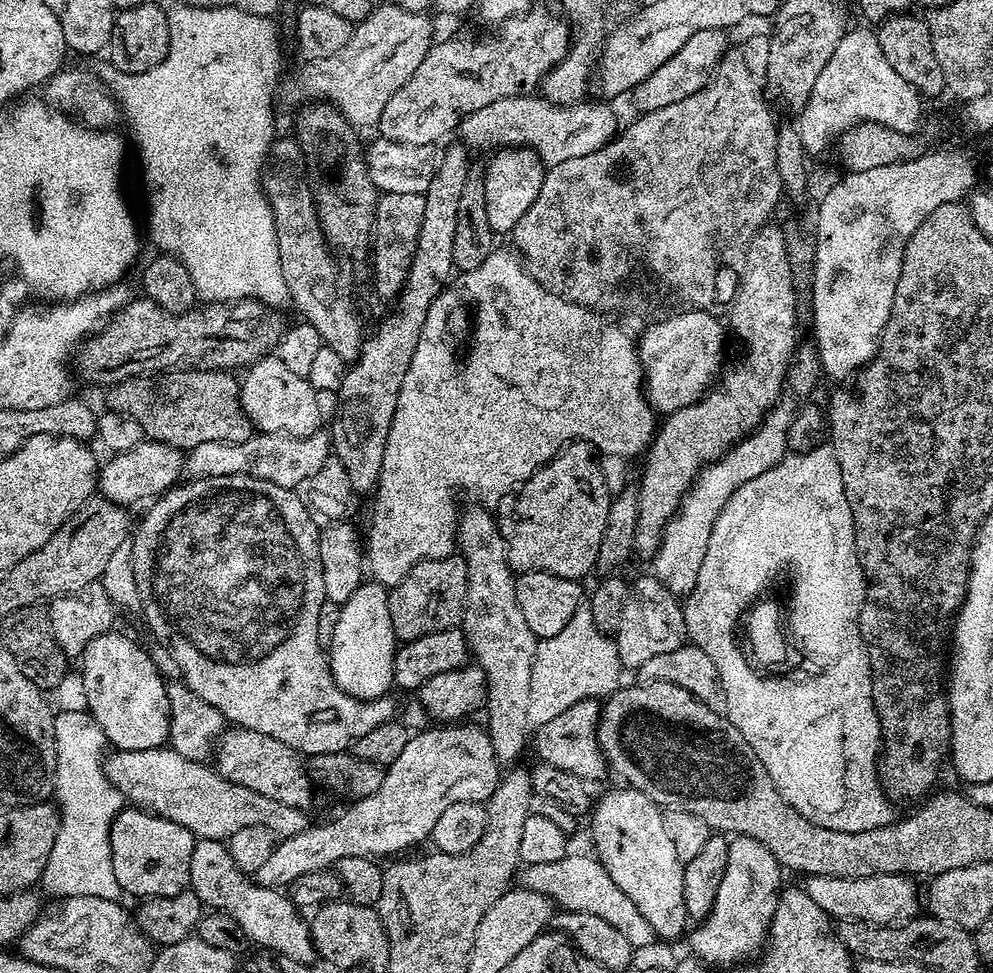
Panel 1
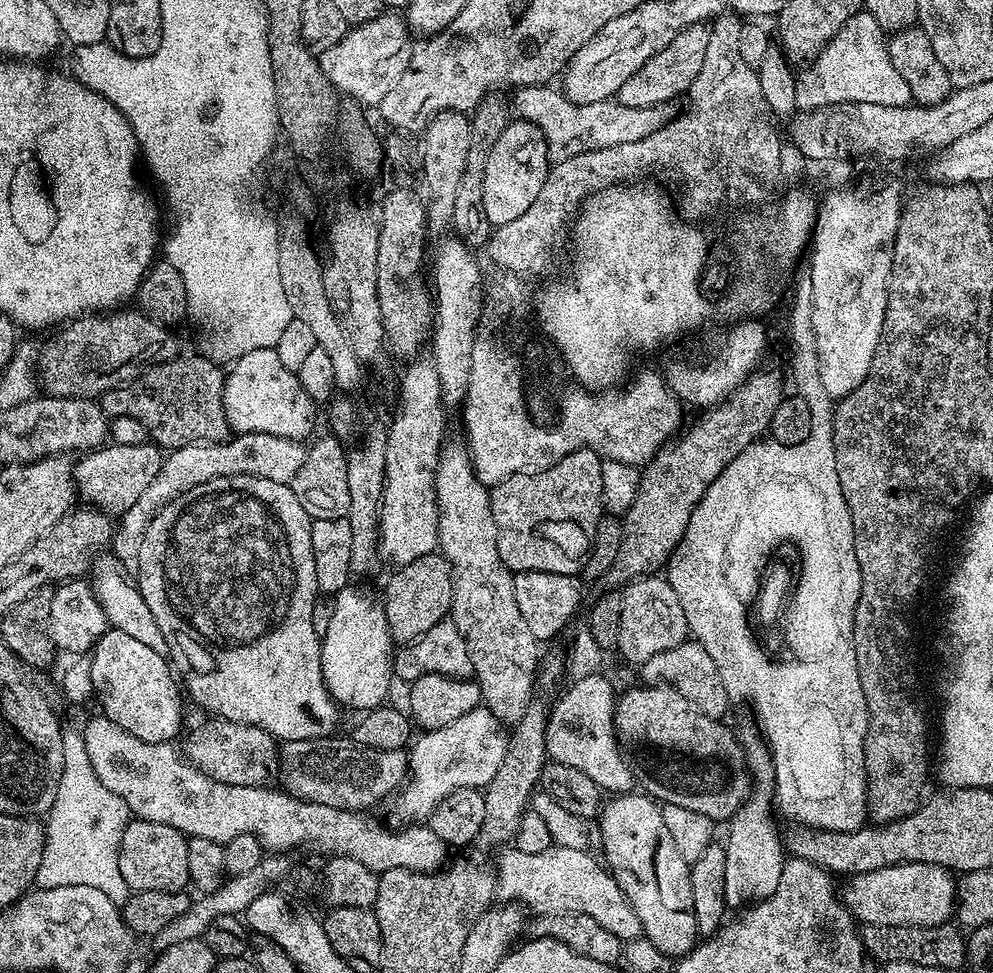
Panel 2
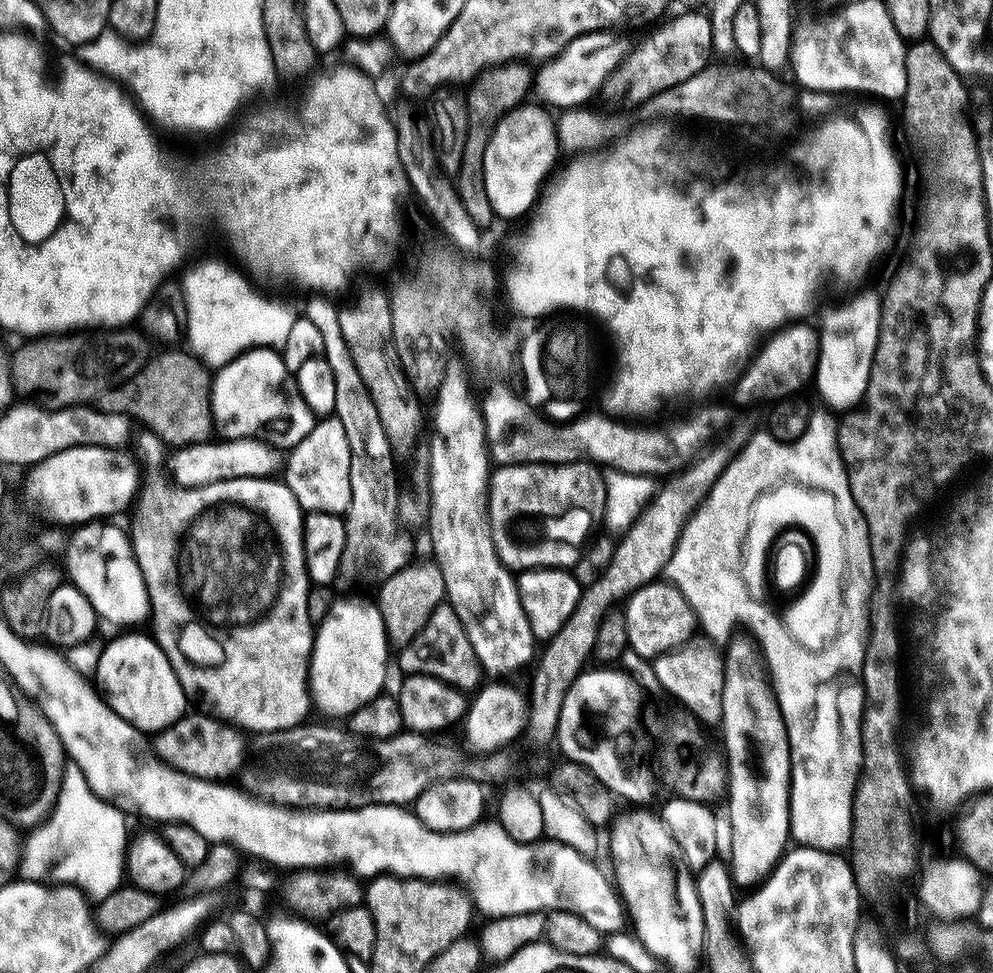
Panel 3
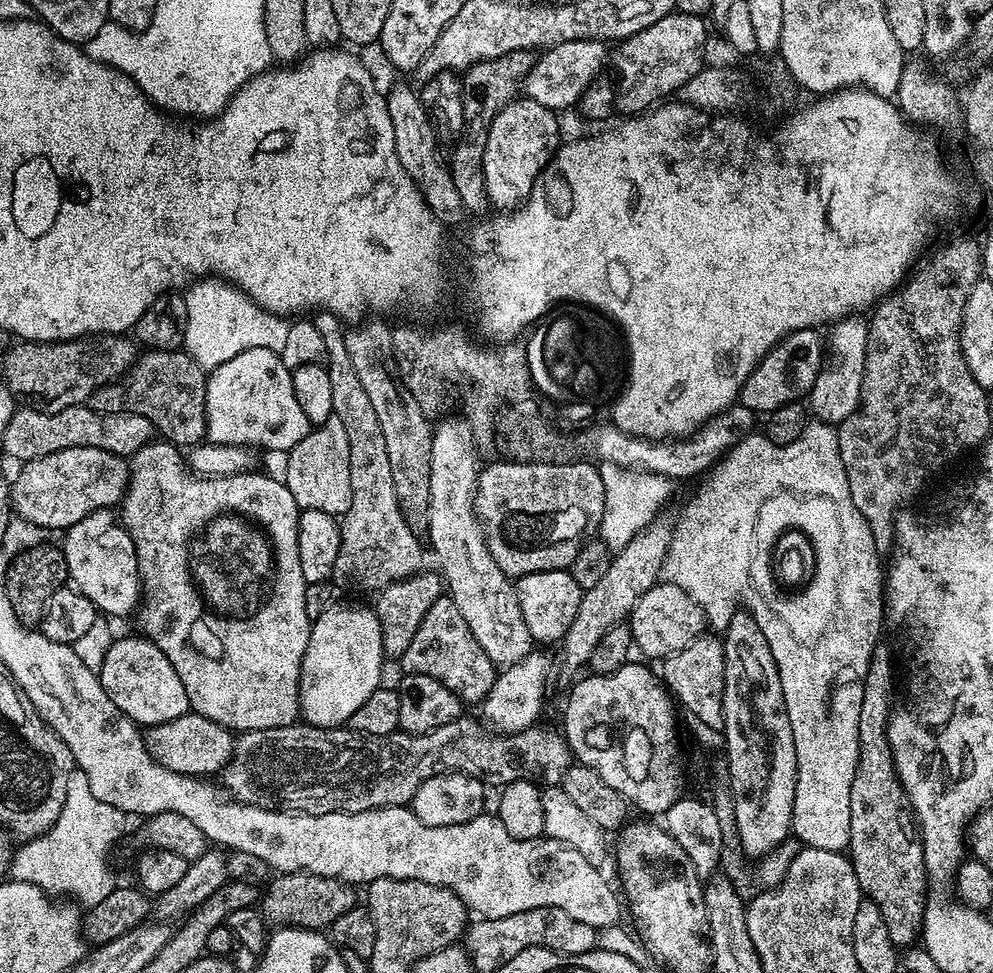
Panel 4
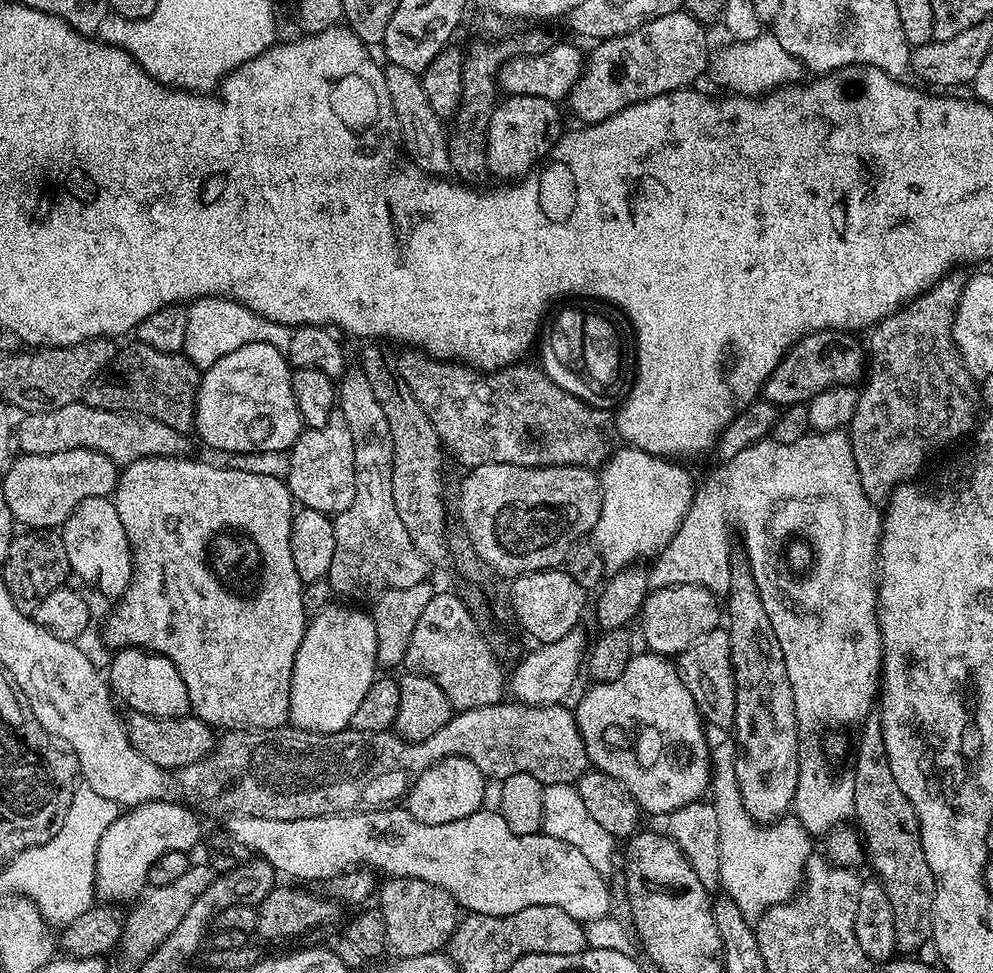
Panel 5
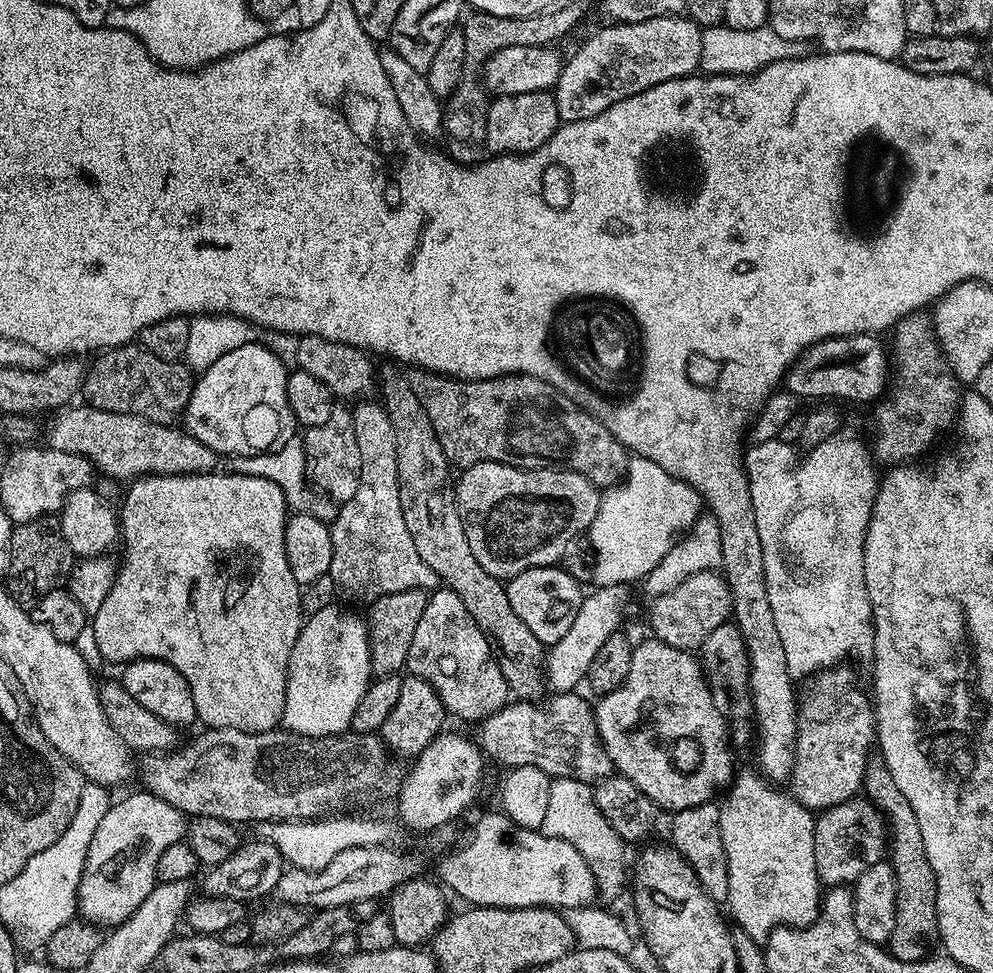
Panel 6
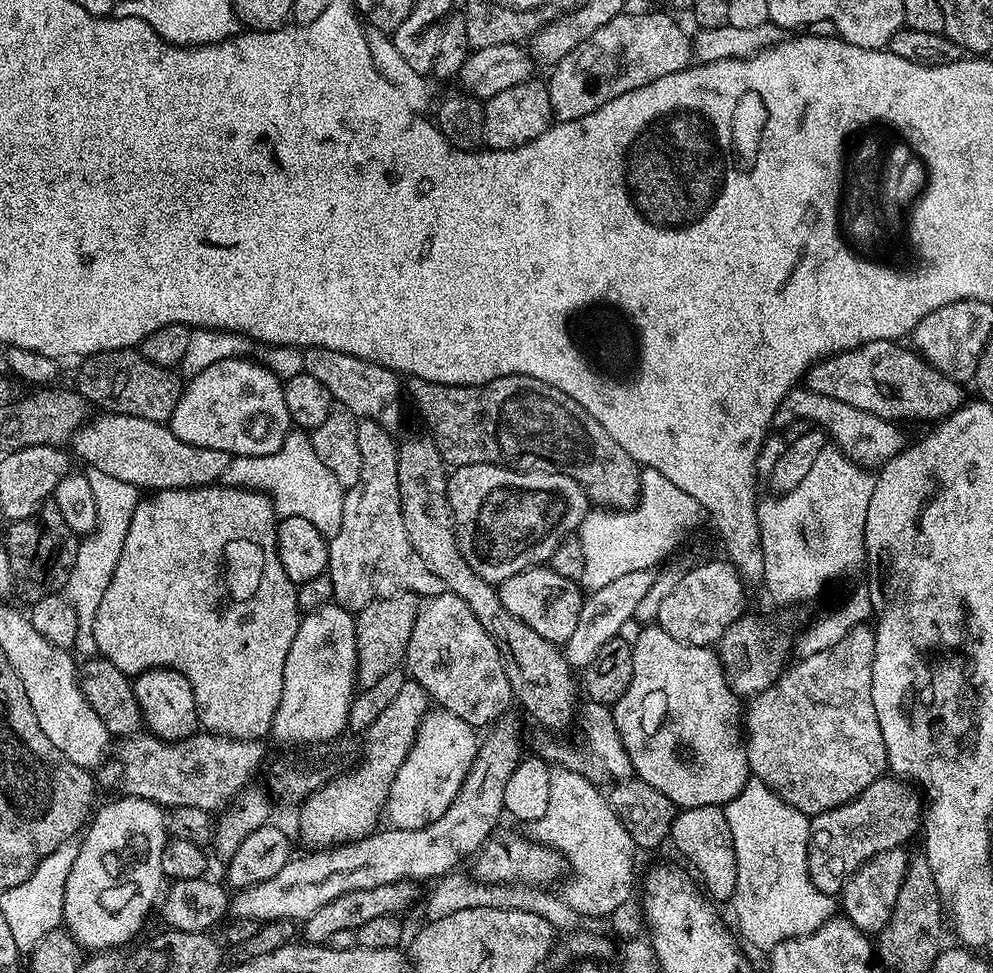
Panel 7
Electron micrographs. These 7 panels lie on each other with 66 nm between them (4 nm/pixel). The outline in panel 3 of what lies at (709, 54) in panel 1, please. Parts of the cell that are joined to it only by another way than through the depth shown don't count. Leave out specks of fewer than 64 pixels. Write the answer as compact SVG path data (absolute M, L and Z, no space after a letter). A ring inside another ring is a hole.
M702 11L684 12L673 20L665 19L661 28L656 28L640 45L633 47L625 56L622 63L612 71L610 78L604 83L602 96L613 100L616 104L633 104L639 106L646 103L656 94L668 90L672 86L686 81L692 75L702 70L707 62L707 50L712 48L711 22L709 17Z

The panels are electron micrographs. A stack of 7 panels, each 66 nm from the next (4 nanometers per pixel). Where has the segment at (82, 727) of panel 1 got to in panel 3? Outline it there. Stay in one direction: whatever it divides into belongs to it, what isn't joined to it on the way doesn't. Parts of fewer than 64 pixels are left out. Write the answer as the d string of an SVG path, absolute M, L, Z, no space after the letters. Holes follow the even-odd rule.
M76 763L64 769L64 781L52 813L43 824L27 833L20 857L19 875L25 880L38 880L53 886L72 884L81 888L93 901L105 900L126 880L124 857L130 839L129 817L94 794L86 774Z

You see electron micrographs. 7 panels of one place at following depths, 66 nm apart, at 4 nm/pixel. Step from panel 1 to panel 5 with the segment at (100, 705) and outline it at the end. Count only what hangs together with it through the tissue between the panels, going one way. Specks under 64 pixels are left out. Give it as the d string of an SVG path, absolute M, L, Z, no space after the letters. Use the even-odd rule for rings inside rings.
M121 648L112 657L111 664L106 669L106 679L114 693L115 699L121 705L129 704L128 708L133 712L141 712L150 717L183 717L189 715L192 703L188 697L186 682L182 682L182 674L166 657L157 652L148 652L145 648Z

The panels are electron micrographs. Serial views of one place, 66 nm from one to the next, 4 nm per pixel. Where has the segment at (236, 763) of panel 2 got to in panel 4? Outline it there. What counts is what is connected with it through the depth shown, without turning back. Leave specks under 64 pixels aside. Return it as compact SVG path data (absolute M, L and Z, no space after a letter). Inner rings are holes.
M189 712L171 719L168 723L151 725L143 733L144 745L147 753L159 765L174 773L182 773L185 776L211 776L223 771L225 765L231 760L234 754L233 733L224 728L220 723Z

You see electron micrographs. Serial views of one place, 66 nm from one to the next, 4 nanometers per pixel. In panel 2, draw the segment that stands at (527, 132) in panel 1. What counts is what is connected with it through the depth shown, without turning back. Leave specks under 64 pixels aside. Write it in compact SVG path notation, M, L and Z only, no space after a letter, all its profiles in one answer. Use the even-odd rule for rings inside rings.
M552 86L515 89L510 104L515 115L521 120L529 120L542 130L548 143L549 161L561 164L566 158L578 154L606 150L610 146L622 146L626 142L638 142L669 124L673 118L673 108L660 108L657 104L645 108L622 106L613 98L602 102L575 104L564 97L563 91L552 89Z

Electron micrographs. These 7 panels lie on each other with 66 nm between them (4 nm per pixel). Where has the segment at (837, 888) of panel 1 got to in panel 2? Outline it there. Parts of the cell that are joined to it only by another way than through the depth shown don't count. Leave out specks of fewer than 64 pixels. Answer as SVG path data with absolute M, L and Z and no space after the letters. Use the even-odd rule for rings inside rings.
M908 862L851 877L842 888L842 903L861 925L938 926L953 919L957 877L937 864Z

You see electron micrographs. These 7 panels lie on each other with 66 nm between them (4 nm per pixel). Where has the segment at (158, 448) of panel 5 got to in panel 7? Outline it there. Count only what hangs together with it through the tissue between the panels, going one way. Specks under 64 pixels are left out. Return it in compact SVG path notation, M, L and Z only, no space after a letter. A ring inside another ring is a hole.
M93 415L73 434L70 448L74 456L74 451L76 451L77 458L85 460L85 465L88 468L102 470L102 474L110 474L110 478L130 482L135 488L141 490L201 488L207 484L219 482L222 478L222 470L226 470L230 459L228 453L222 450L210 450L206 446L190 446L190 442L182 442L182 438L174 435L167 423L159 424L158 422L150 422L146 418L134 418L133 416L96 415Z

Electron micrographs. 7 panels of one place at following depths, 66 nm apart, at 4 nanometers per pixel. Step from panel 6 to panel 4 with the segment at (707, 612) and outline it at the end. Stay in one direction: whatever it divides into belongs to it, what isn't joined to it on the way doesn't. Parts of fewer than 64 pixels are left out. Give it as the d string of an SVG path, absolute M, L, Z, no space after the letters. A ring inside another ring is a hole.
M657 582L650 590L646 590L646 594L642 594L642 598L638 598L638 602L634 606L630 617L630 627L633 641L639 648L639 651L641 648L648 656L667 658L672 653L690 646L690 642L694 642L699 636L705 635L706 617L704 615L704 607L689 592L678 590L678 586L673 584Z

